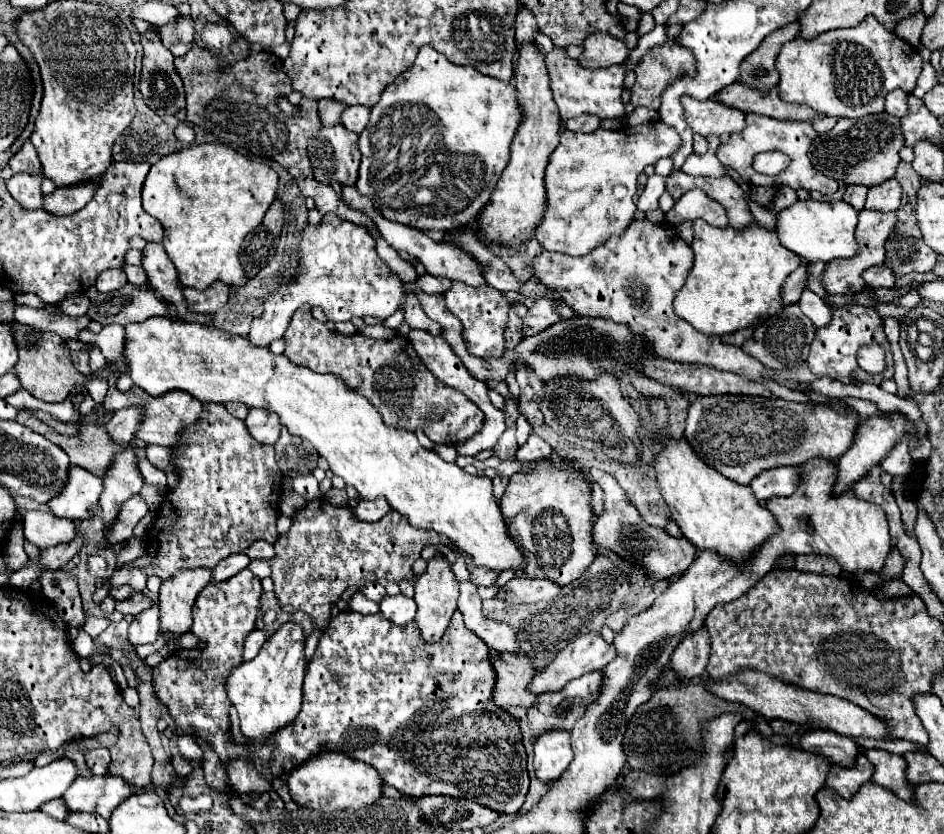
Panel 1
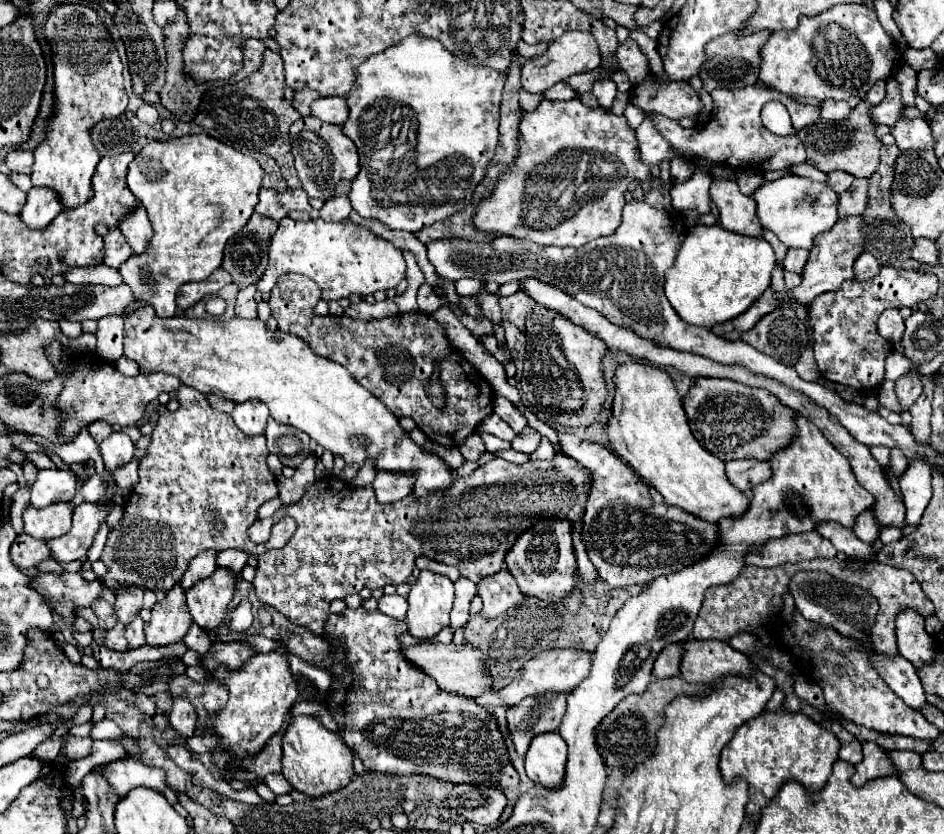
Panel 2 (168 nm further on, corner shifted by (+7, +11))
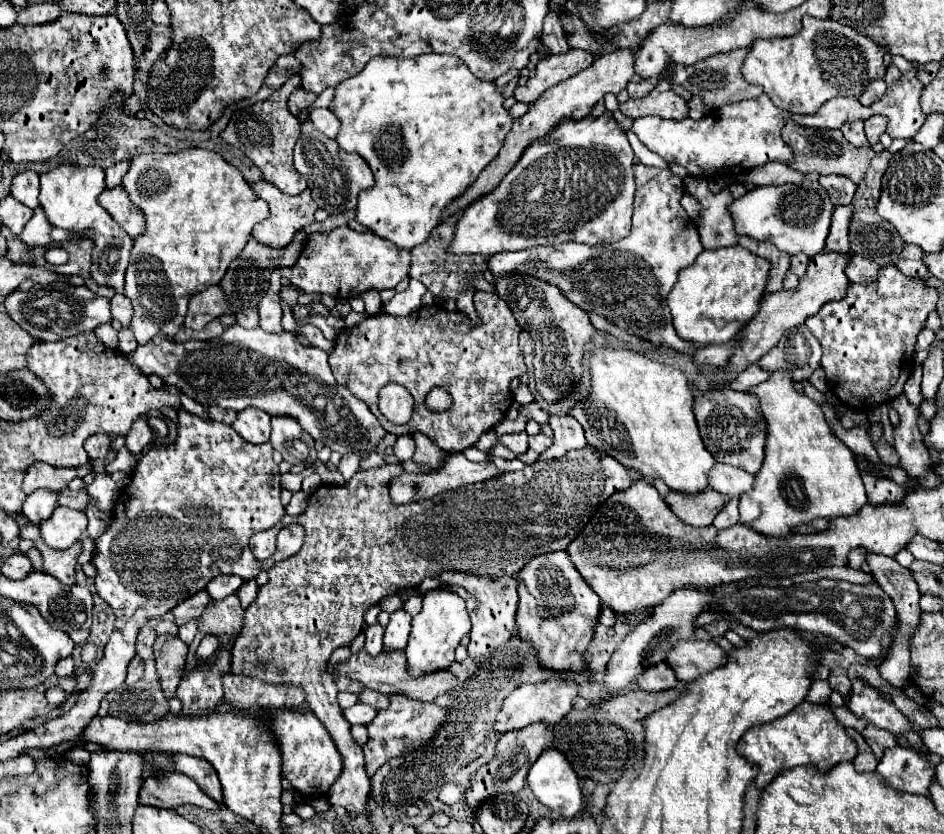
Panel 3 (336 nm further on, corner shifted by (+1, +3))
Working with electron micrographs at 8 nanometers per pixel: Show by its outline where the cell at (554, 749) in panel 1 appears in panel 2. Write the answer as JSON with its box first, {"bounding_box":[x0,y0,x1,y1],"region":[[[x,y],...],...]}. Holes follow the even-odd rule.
{"bounding_box":[525,732,567,788],"region":[[[559,732],[535,736],[525,754],[525,772],[535,784],[559,788],[565,772],[565,760],[567,744]]]}

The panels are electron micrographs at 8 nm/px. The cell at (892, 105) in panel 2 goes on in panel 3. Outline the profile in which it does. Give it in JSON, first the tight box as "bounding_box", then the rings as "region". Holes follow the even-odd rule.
{"bounding_box":[865,116,887,144],"region":[[[871,116],[869,120],[865,120],[865,134],[871,144],[879,142],[879,136],[885,132],[885,126],[887,126],[885,116]]]}

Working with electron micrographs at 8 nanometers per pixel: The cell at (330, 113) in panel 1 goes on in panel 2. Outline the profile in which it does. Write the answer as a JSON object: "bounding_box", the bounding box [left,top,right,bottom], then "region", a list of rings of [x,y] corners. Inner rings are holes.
{"bounding_box":[293,88,319,116],"region":[[[305,88],[305,90],[299,90],[299,92],[295,92],[295,100],[293,100],[293,106],[295,106],[295,110],[301,114],[301,116],[309,116],[311,112],[311,102],[313,100],[317,100],[319,98],[319,92],[315,92],[315,90],[309,90],[309,88]]]}

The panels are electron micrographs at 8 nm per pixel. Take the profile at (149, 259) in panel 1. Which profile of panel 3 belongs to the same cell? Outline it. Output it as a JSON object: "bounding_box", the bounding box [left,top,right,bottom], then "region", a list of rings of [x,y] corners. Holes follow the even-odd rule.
{"bounding_box":[97,186,145,238],"region":[[[117,186],[117,188],[105,188],[101,192],[101,196],[97,198],[97,202],[113,216],[113,220],[129,232],[131,238],[137,238],[143,230],[145,230],[145,218],[143,212],[139,208],[135,208],[129,198],[127,192]]]}

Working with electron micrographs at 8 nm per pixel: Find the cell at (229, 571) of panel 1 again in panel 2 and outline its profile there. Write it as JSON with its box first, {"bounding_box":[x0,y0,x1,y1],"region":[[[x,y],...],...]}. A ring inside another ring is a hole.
{"bounding_box":[183,550,215,588],"region":[[[207,550],[195,556],[195,560],[191,560],[191,568],[183,574],[183,588],[191,588],[195,582],[211,576],[215,572],[215,556],[215,550]]]}

